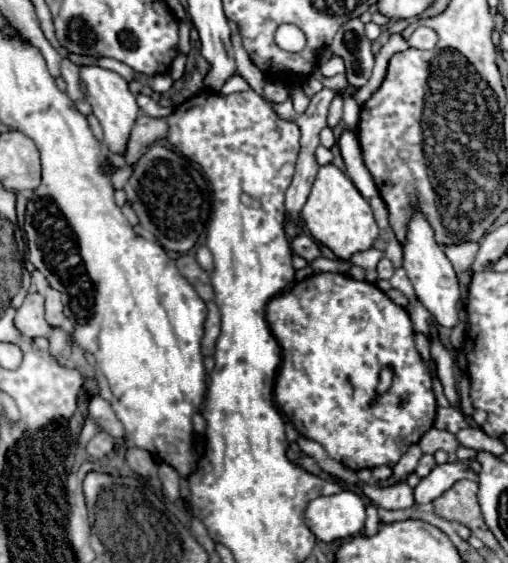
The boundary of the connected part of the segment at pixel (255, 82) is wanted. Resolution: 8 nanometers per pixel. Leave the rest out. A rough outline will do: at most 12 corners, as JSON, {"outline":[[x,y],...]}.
{"outline":[[231,32],[239,76],[263,96],[267,76],[247,58],[241,36]]}

